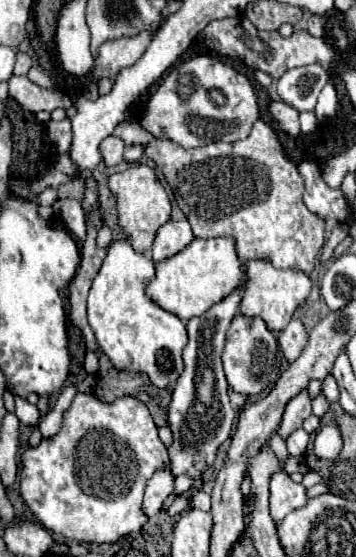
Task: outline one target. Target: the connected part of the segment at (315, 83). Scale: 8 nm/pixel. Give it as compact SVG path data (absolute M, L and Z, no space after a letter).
M305 65L299 69L289 69L277 83L277 93L281 101L289 107L303 111L313 111L319 91L329 81L329 71L319 65Z

